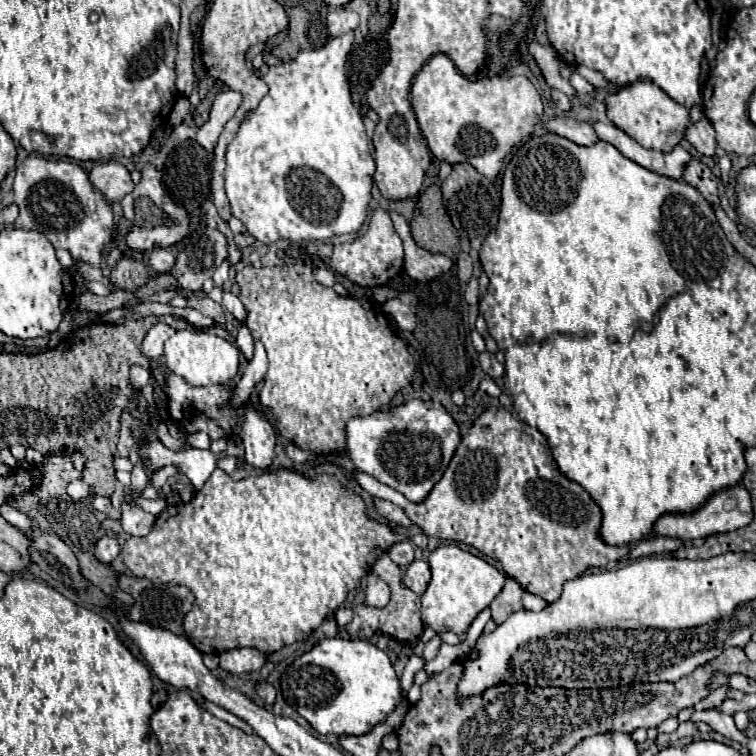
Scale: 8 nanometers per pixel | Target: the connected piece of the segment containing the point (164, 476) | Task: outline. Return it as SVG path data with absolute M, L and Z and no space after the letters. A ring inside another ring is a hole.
M166 466L162 468L159 472L156 472L152 479L149 480L147 486L162 487L166 484L169 477L179 474L179 470L176 466Z

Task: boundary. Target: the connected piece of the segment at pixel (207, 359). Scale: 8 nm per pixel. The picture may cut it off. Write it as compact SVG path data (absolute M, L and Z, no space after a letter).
M179 330L165 342L165 362L167 368L185 378L187 384L193 386L211 386L211 384L223 384L237 376L239 370L239 350L229 344L227 340L207 334L203 330Z

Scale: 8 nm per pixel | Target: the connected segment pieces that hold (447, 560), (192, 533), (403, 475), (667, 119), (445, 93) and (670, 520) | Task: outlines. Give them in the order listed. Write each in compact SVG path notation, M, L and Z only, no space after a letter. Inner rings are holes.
M455 544L439 546L435 552L431 552L429 566L433 576L425 594L421 596L421 618L435 632L451 630L459 636L465 634L473 618L495 600L505 584L505 576L495 566Z
M215 468L215 472L209 476L209 480L203 484L203 488L195 492L193 500L189 500L187 504L175 504L175 506L165 508L157 516L153 530L141 538L129 538L125 542L125 546L121 548L121 554L123 554L125 566L133 572L133 576L147 578L153 584L179 584L179 586L187 586L191 590L191 594L195 596L195 602L193 602L193 608L183 618L183 628L185 628L187 640L199 652L221 654L225 650L249 646L249 648L259 648L265 654L271 654L271 652L281 650L287 644L303 640L313 630L317 630L321 626L321 622L345 602L347 592L361 584L361 578L371 570L373 562L379 556L383 556L393 544L405 542L405 540L409 540L409 538L393 532L387 524L369 520L365 514L365 504L363 504L361 496L357 496L351 490L345 490L341 486L341 482L337 480L337 476L333 476L333 474L321 474L317 478L307 478L297 470L281 468L277 472L265 472L261 476L247 476L243 480L233 480L221 468Z
M409 400L371 416L351 418L345 426L345 456L363 474L401 492L409 502L419 504L441 480L451 456L461 442L459 426L441 402Z
M649 80L635 82L617 94L609 94L605 98L607 104L607 116L609 120L621 128L625 134L629 134L633 140L637 140L643 148L659 150L659 152L671 152L685 136L685 130L691 126L689 110L681 104L677 104L669 94L665 94L657 84Z
M437 54L423 64L413 80L411 104L435 158L447 160L449 164L473 164L479 174L493 182L503 170L511 148L529 140L535 124L543 116L541 96L527 76L485 76L469 80L445 54Z
M735 486L735 488L727 488L727 490L721 490L719 494L711 496L709 502L693 514L665 514L665 516L661 516L653 528L653 534L693 540L693 538L705 538L713 532L723 534L723 532L739 530L739 528L747 526L751 520L753 520L751 496L743 486Z

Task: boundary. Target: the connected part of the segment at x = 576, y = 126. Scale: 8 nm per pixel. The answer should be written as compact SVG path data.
M563 116L563 118L553 118L549 122L549 130L579 144L579 146L593 146L595 142L599 142L597 134L593 132L593 126L591 124L585 124L585 122L577 122L569 116Z

